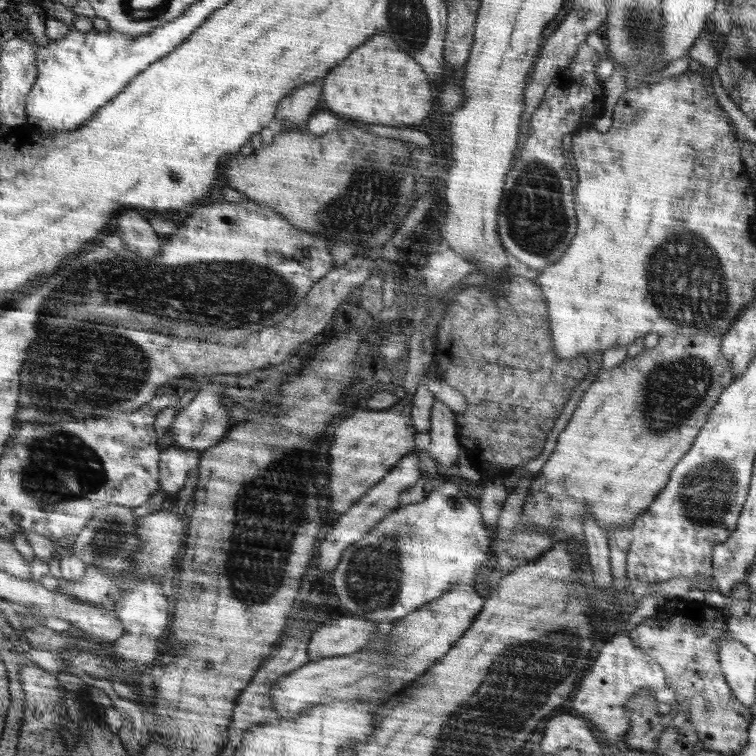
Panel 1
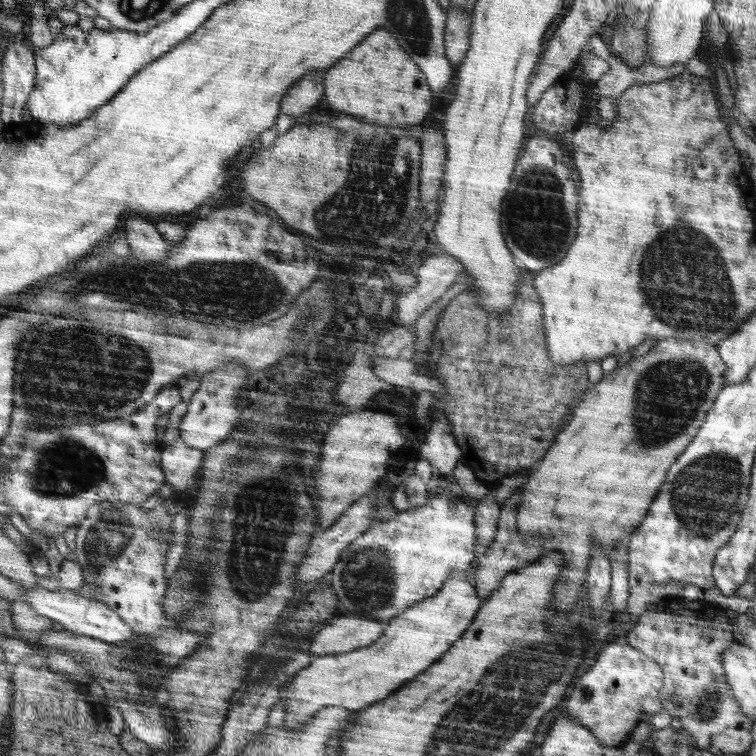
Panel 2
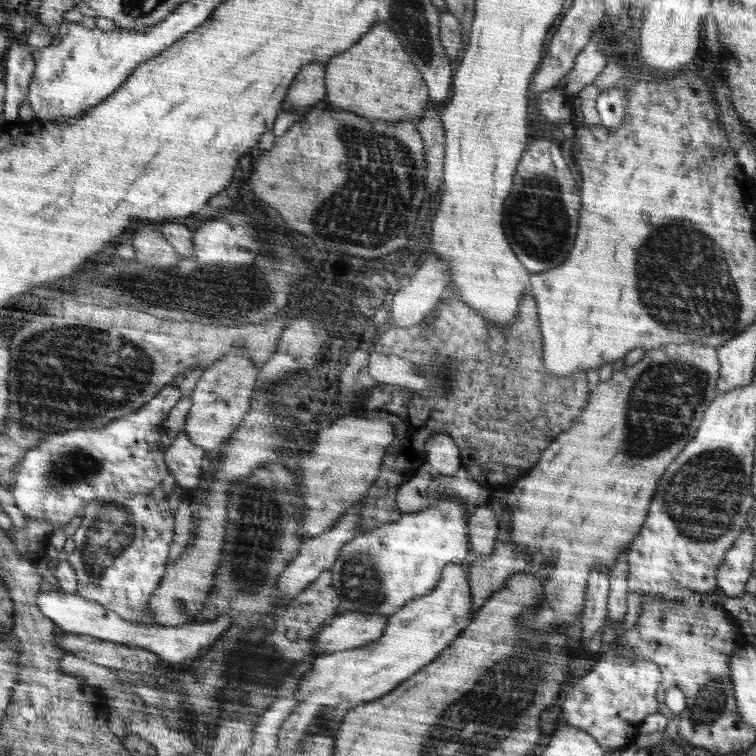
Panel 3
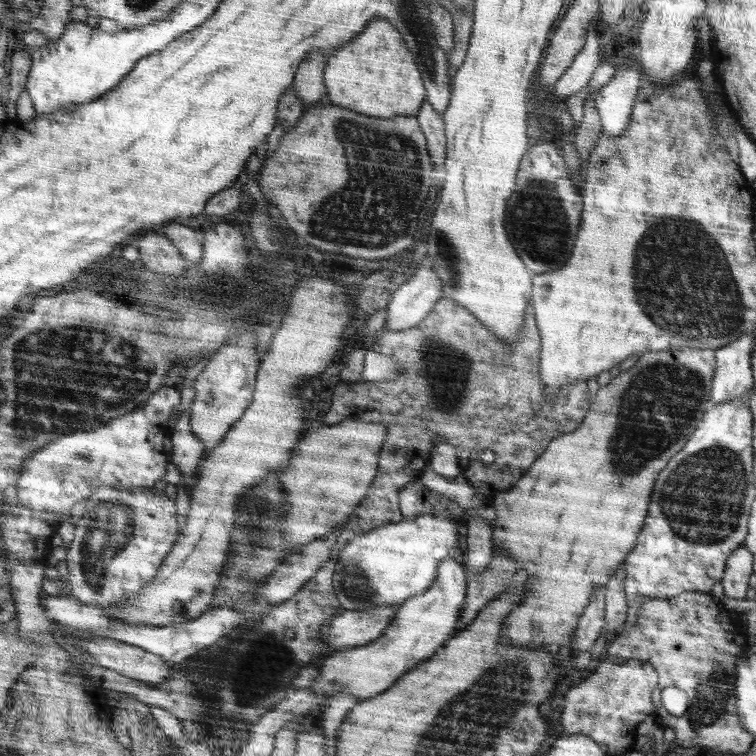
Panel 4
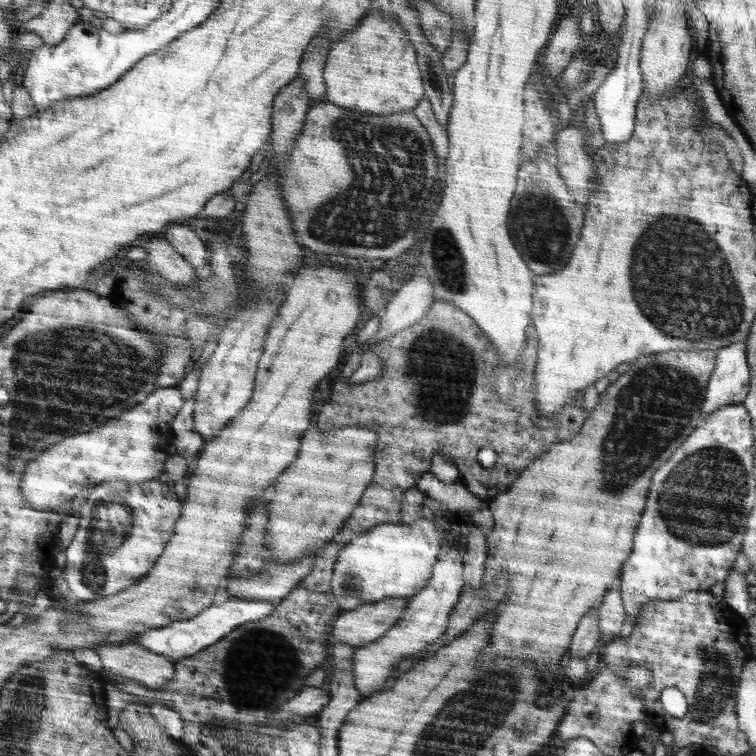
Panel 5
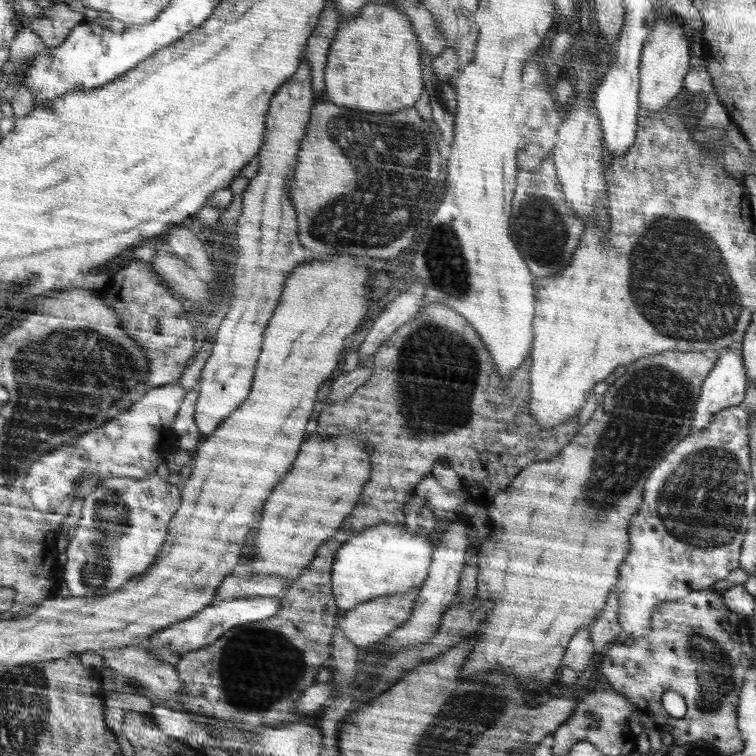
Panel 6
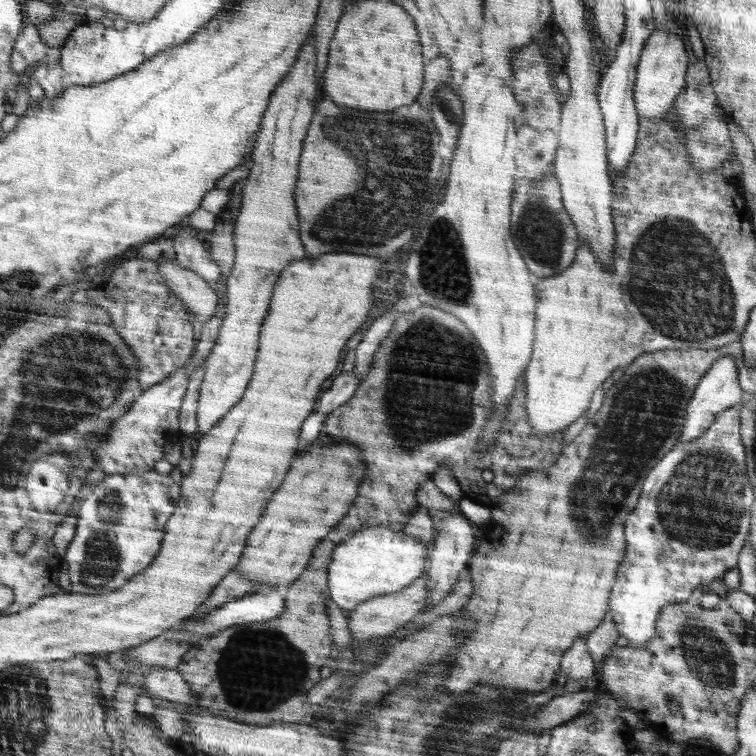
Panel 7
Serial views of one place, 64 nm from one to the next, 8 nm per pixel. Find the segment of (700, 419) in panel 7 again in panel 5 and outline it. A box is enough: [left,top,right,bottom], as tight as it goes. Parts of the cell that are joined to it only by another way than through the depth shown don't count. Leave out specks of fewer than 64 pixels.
[701,340,750,423]

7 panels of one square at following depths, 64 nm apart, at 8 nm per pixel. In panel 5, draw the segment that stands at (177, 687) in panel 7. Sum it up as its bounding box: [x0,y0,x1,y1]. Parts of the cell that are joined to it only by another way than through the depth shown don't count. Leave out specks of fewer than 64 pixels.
[92,643,174,693]

